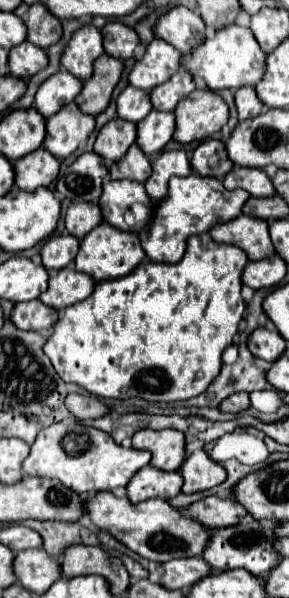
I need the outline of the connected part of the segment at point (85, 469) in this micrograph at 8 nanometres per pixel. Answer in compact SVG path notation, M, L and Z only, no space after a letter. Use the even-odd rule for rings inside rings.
M59 421L49 427L43 427L31 445L27 459L21 469L31 477L47 477L57 479L71 491L83 495L89 491L115 491L123 489L129 479L149 463L149 451L125 449L113 441L113 437L95 427L87 427L79 421ZM85 429L85 433L83 433Z

